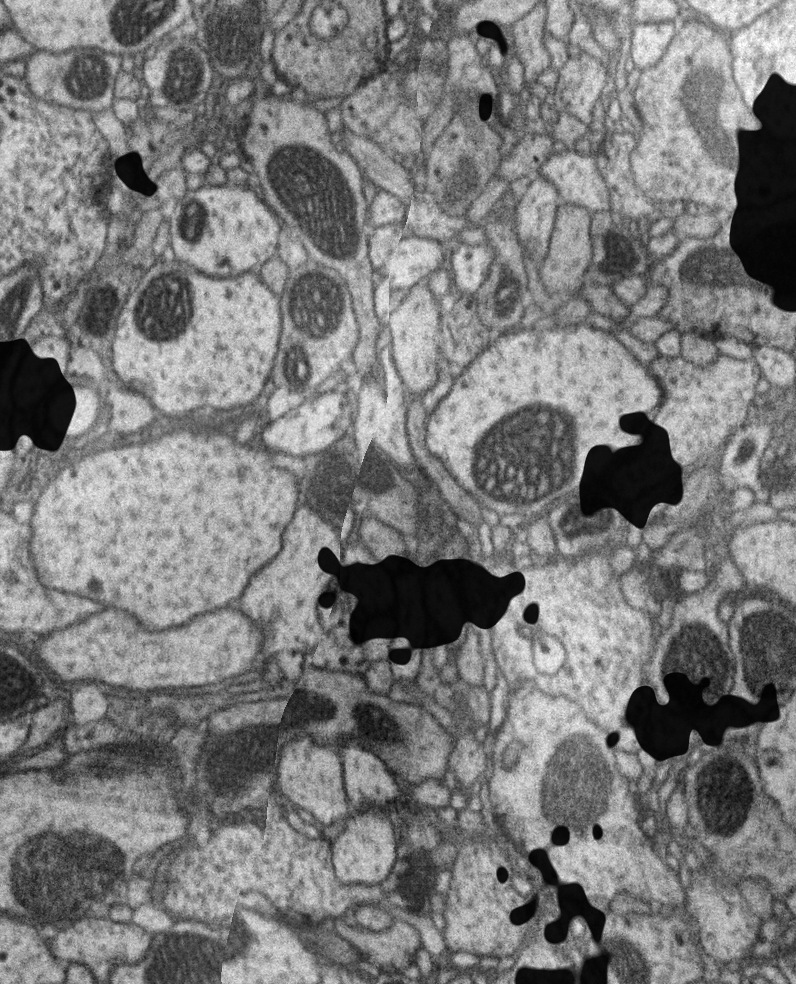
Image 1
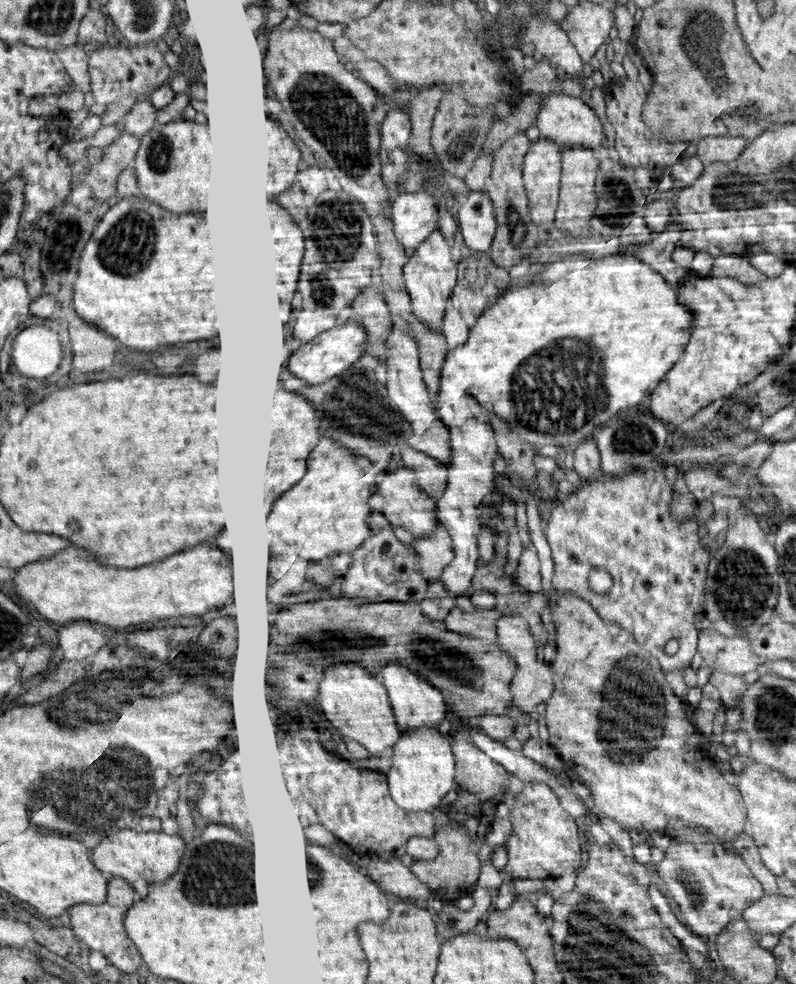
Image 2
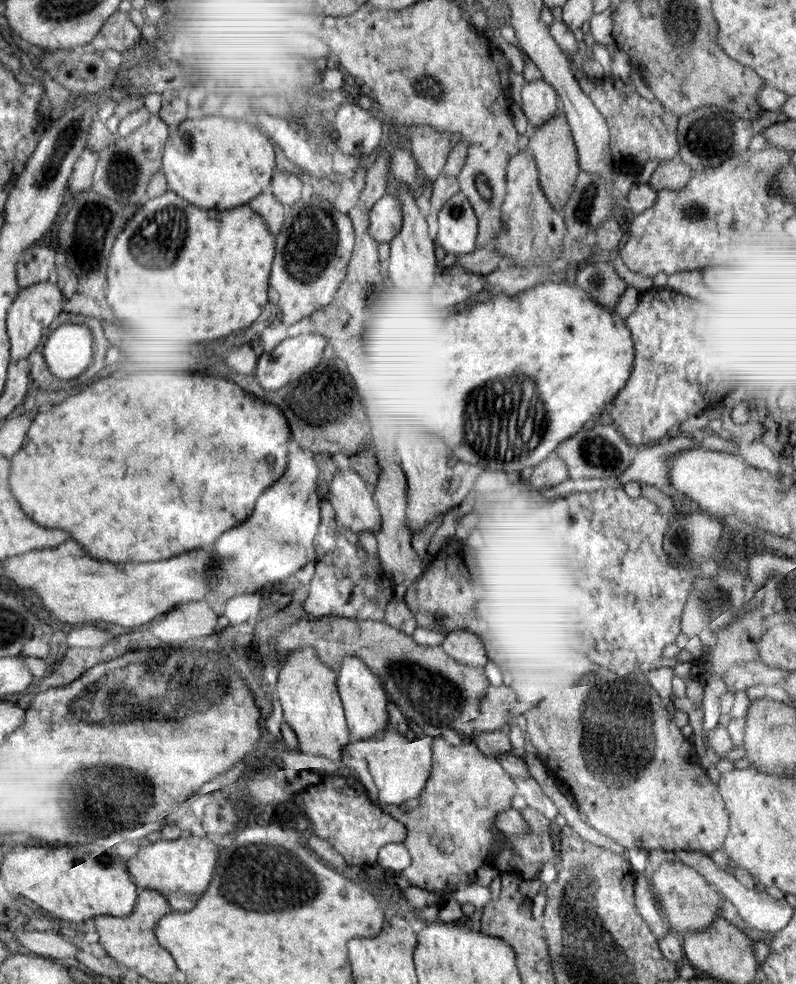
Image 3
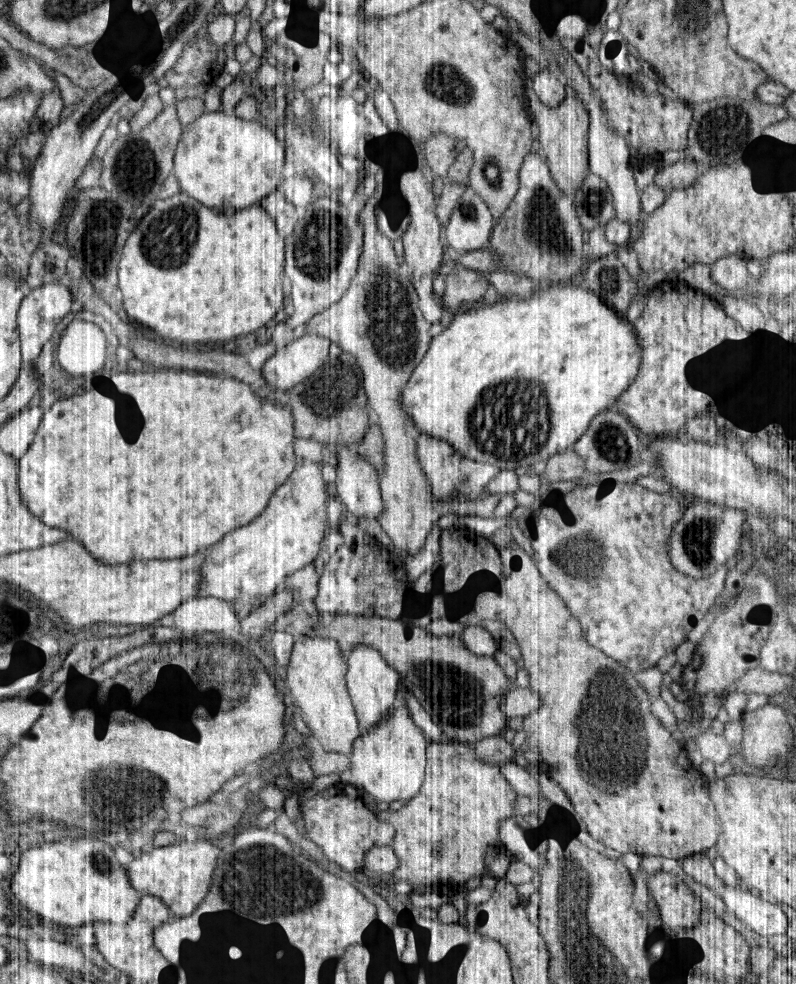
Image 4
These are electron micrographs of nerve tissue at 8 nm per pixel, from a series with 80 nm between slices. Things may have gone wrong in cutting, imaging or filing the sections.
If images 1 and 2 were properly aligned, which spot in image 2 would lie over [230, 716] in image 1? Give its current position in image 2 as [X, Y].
[276, 619]

